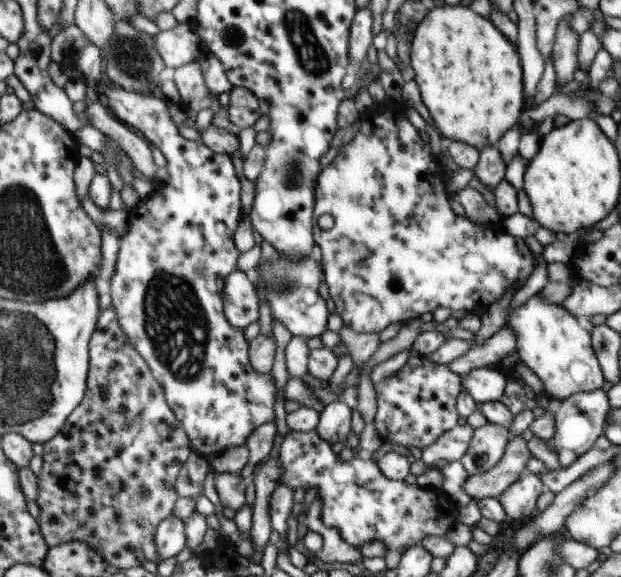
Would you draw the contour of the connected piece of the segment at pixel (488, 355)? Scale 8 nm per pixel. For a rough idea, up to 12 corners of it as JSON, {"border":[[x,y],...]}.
{"border":[[506,325],[471,345],[447,365],[464,377],[476,368],[497,367],[516,352],[516,335]]}

